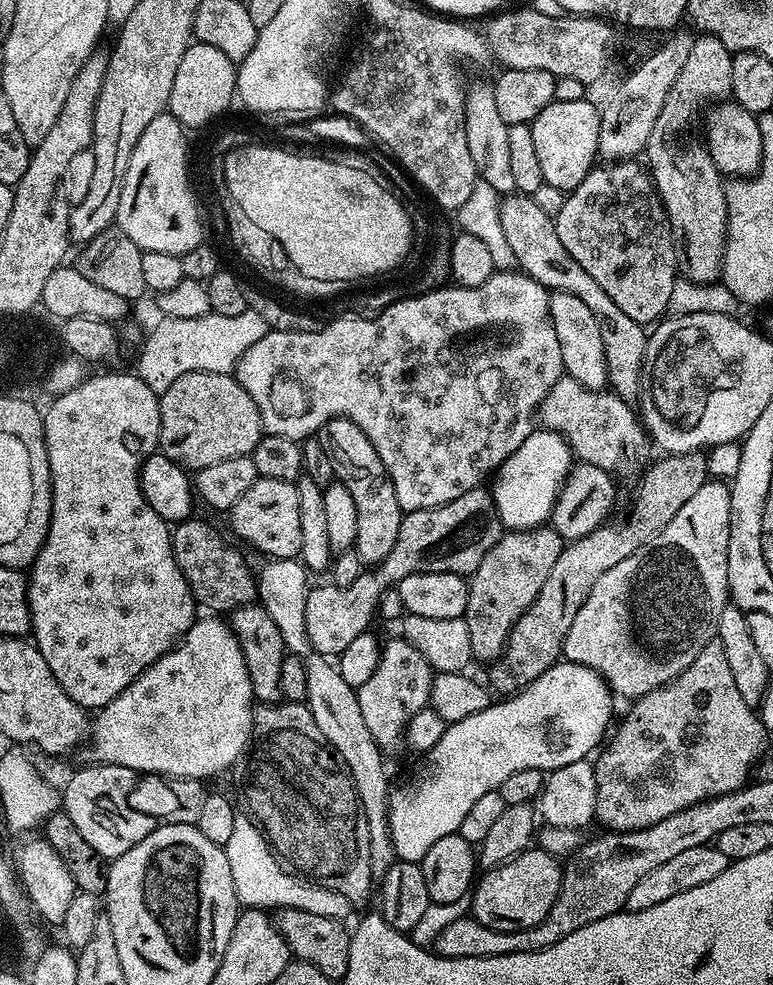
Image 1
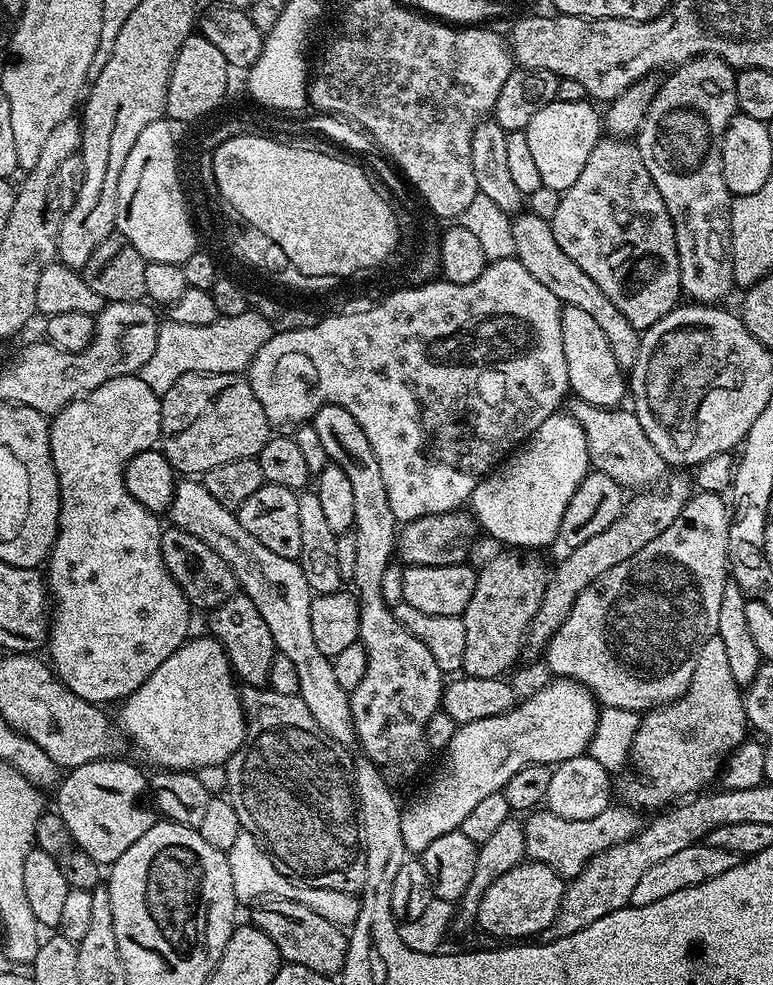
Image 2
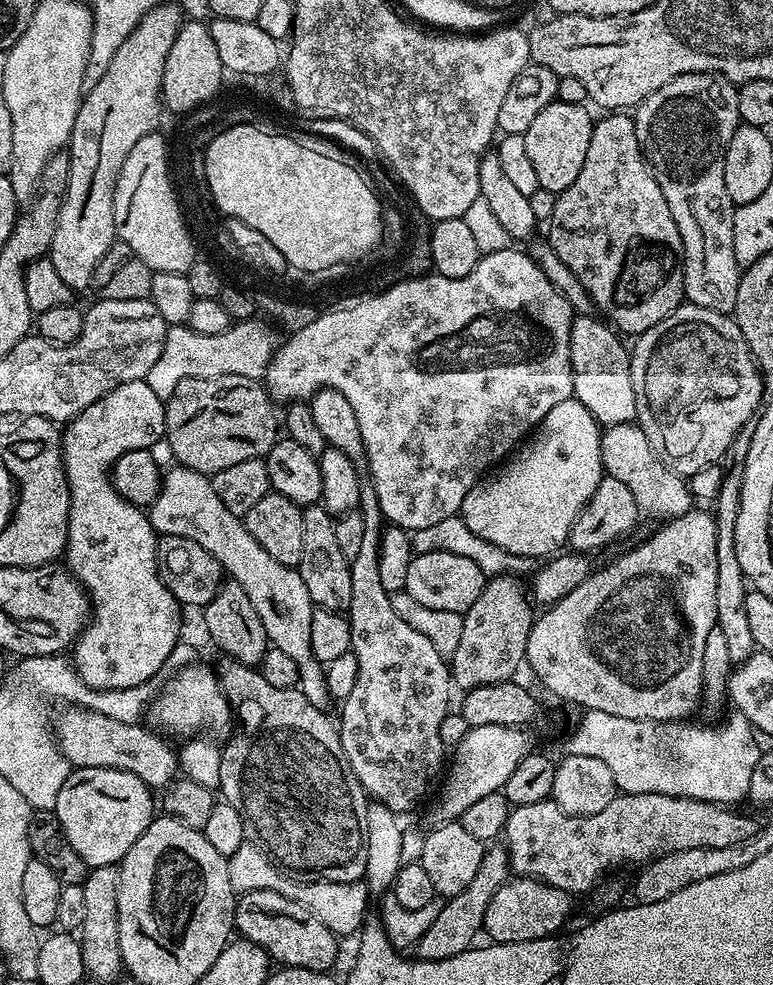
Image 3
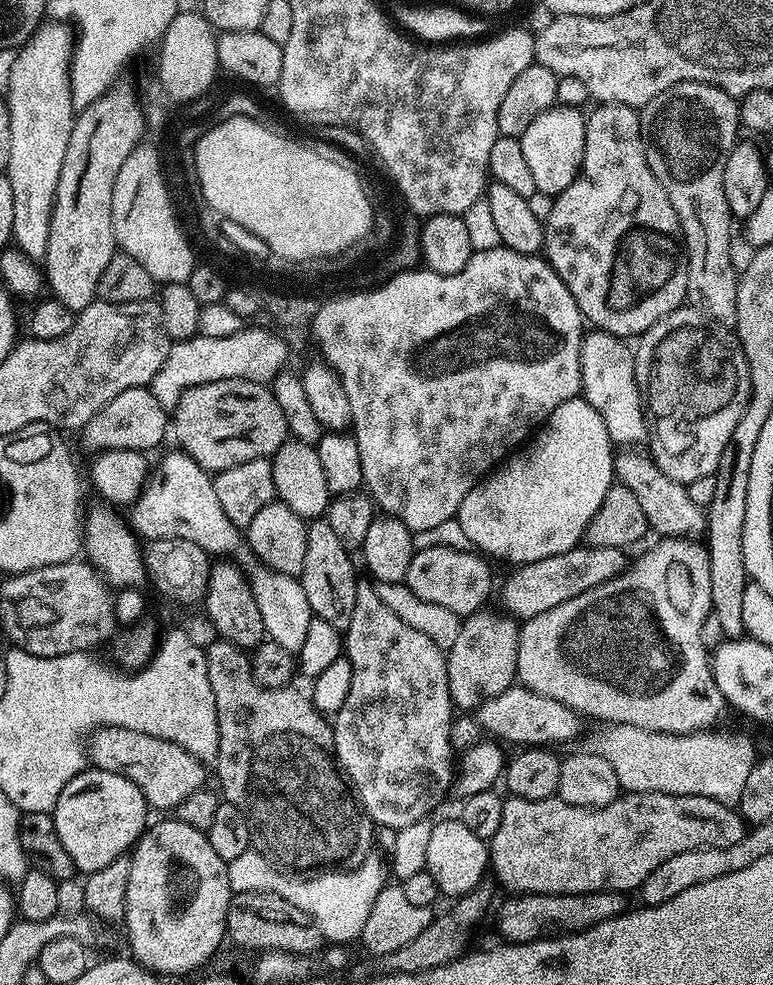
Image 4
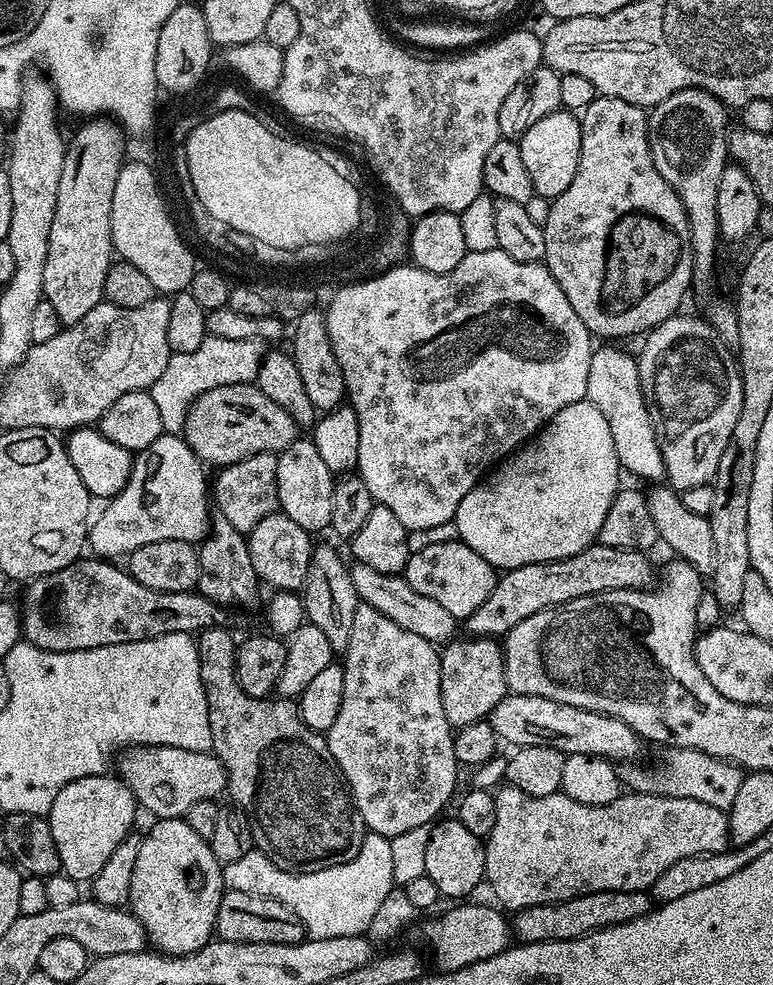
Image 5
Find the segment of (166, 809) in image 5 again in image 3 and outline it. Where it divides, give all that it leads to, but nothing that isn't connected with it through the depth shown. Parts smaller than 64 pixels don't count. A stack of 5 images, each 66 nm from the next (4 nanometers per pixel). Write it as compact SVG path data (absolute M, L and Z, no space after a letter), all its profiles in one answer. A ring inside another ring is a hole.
M68 706L63 709L60 721L55 721L54 735L56 743L73 769L113 768L126 770L153 790L167 789L178 776L178 752L170 748L155 731L143 728L143 723L127 724L118 722L106 714L92 712L88 708ZM160 788L160 789L159 789Z

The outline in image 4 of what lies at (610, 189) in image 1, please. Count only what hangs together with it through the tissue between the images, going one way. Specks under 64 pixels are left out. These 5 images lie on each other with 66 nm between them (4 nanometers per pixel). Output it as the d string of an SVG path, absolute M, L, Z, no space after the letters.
M597 103L595 107L584 122L586 146L580 175L553 199L550 218L542 222L542 252L548 265L562 278L566 290L574 294L578 310L593 329L621 338L636 338L685 303L688 254L684 250L678 214L674 214L662 182L654 178L646 162L639 111L625 104Z

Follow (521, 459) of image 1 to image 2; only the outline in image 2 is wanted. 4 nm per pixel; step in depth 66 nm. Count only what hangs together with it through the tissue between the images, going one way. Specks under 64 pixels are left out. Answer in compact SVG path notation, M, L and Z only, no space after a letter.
M557 414L546 418L546 422L542 422L542 426L538 426L538 430L534 430L534 434L529 436L524 441L522 447L513 452L511 457L505 459L503 462L496 465L487 476L481 480L480 485L472 491L472 498L470 501L470 511L476 518L476 523L481 529L484 528L496 540L501 540L501 545L507 546L512 550L544 550L551 540L555 541L560 534L560 527L562 526L562 514L566 514L566 506L570 502L570 498L574 498L574 494L578 490L578 486L584 479L587 478L590 471L590 461L588 458L588 447L586 446L586 434L582 430L582 426L571 414Z

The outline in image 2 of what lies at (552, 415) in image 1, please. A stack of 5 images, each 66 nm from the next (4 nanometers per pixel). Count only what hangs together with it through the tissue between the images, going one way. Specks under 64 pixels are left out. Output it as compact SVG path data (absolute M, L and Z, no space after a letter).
M573 399L571 403L570 414L580 423L586 434L588 458L595 471L614 478L614 482L618 482L625 490L647 490L665 479L666 465L662 454L658 454L658 450L654 450L654 442L650 442L650 438L646 438L646 430L642 430L642 422L638 422L635 412L625 410L620 406L613 409L599 408L585 400Z

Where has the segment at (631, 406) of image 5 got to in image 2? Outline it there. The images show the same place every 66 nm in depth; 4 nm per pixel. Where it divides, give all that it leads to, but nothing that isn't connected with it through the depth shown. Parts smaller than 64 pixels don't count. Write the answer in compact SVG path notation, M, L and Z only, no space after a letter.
M563 305L560 313L562 351L566 353L566 374L571 395L599 408L613 409L623 405L626 400L626 376L614 359L614 350L610 350L605 332L599 328L598 322L594 322L594 317L579 306Z

